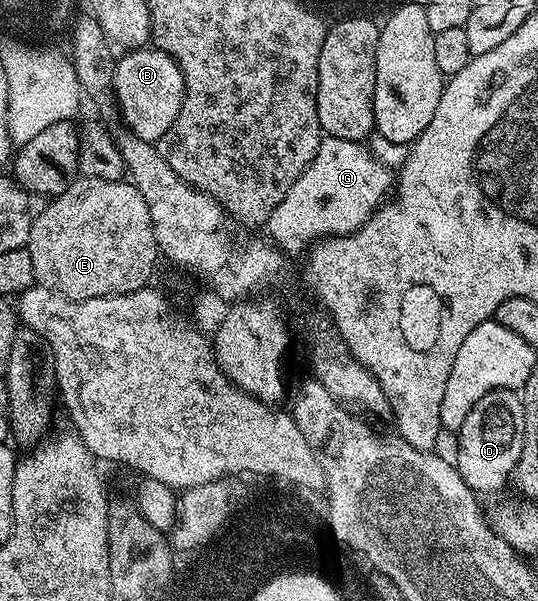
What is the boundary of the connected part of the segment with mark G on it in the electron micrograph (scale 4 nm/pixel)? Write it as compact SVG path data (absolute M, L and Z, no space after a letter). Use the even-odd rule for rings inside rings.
M323 136L312 164L288 189L272 211L265 230L271 242L285 254L303 254L312 242L331 235L358 231L381 207L393 188L393 172L357 140Z

